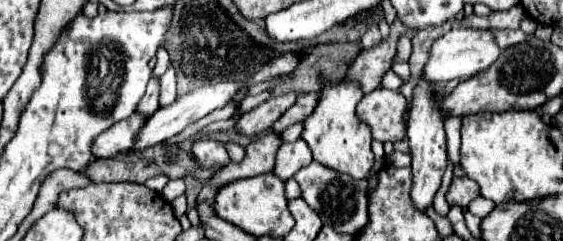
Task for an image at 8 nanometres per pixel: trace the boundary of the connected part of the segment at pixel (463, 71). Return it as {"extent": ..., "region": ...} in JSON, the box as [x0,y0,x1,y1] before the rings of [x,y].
{"extent":[424,28,500,82],"region":[[[452,28],[442,38],[438,38],[428,54],[428,62],[424,66],[424,80],[434,82],[450,82],[450,80],[466,80],[474,74],[486,70],[490,64],[496,62],[500,56],[500,48],[496,46],[490,30],[466,30],[466,28]]]}

